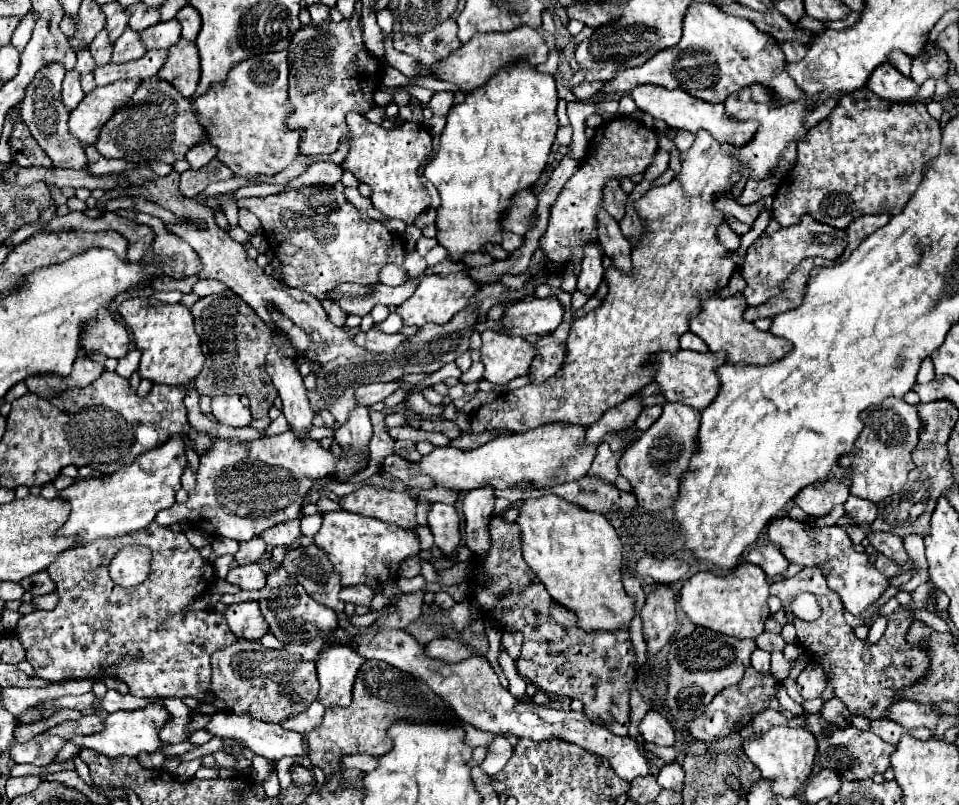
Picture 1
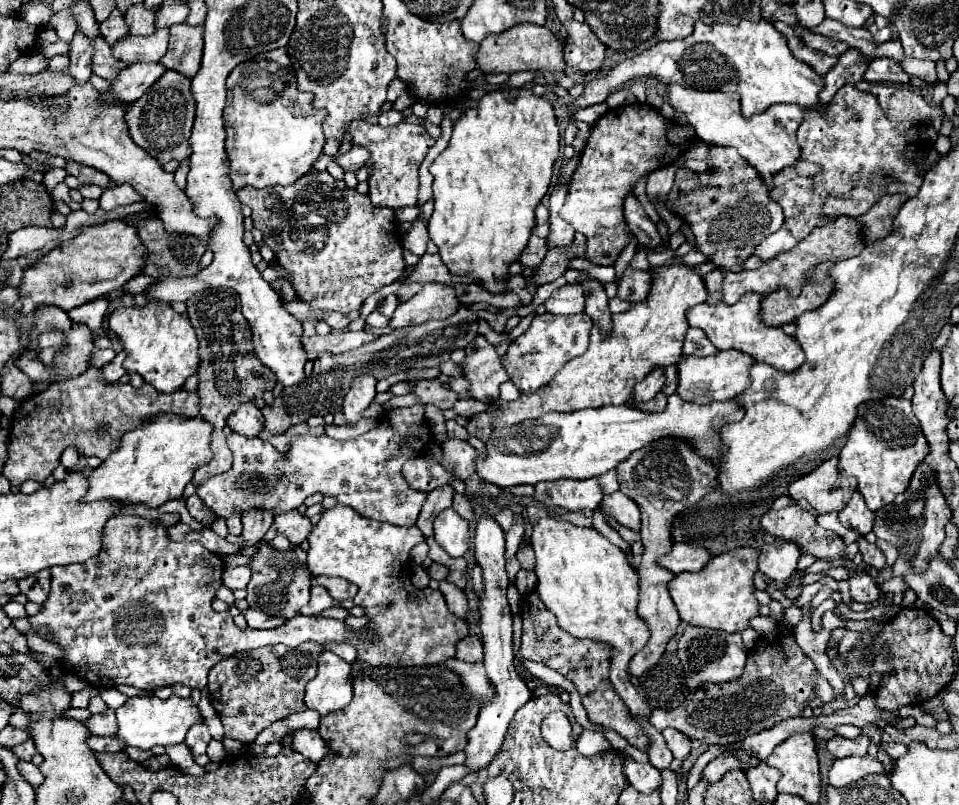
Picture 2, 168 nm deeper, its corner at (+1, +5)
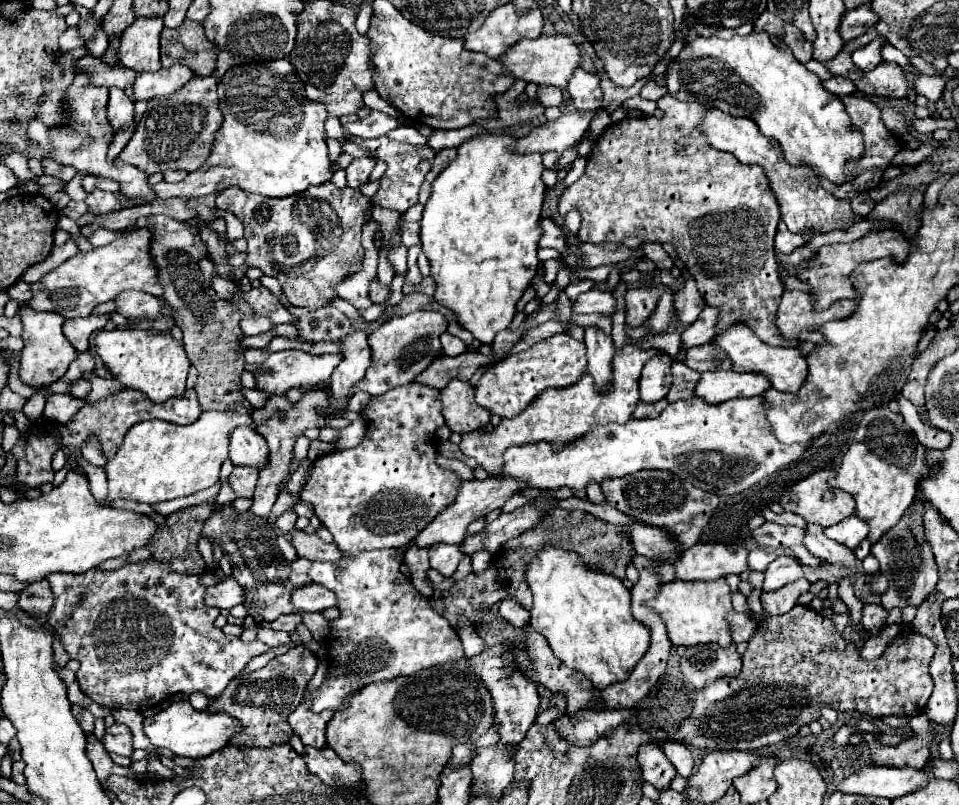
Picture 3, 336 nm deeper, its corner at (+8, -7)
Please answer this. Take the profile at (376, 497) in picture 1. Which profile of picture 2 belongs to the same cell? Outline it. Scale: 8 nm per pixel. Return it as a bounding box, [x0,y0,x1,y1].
[196,379,458,527]

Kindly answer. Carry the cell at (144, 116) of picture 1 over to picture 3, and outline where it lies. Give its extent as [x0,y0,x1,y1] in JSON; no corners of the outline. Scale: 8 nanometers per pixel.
[119,75,223,175]

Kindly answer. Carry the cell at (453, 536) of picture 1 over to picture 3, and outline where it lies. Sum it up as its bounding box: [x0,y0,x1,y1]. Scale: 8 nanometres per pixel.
[429,545,463,577]

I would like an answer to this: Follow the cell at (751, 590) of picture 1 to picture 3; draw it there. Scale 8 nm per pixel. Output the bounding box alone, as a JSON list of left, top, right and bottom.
[647,579,731,647]

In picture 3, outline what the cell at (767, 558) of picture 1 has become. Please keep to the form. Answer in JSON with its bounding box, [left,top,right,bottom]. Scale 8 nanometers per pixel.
[763,555,803,591]

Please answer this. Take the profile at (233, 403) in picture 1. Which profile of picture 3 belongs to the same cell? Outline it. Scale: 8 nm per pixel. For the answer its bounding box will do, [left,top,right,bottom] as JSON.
[229,427,269,469]

